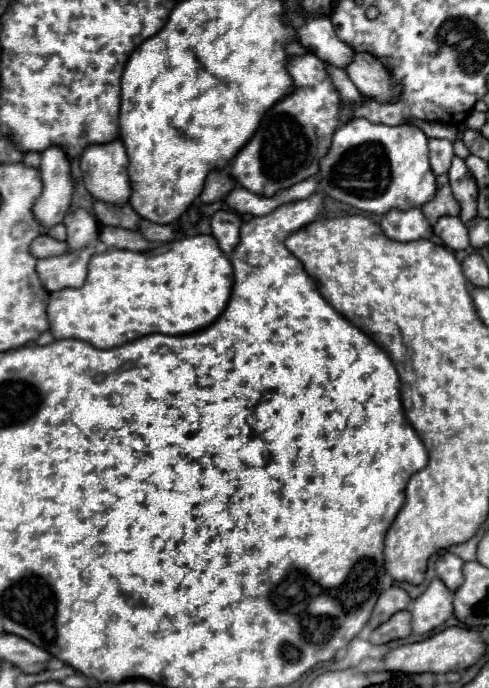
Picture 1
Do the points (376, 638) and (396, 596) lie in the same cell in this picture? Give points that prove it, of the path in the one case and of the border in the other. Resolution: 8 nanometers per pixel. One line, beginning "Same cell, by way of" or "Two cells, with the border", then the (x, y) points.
Two cells, with the border (370, 631), (372, 629), (378, 628), (381, 624), (387, 623), (387, 620), (390, 620), (391, 616), (394, 616), (397, 612), (409, 609)

